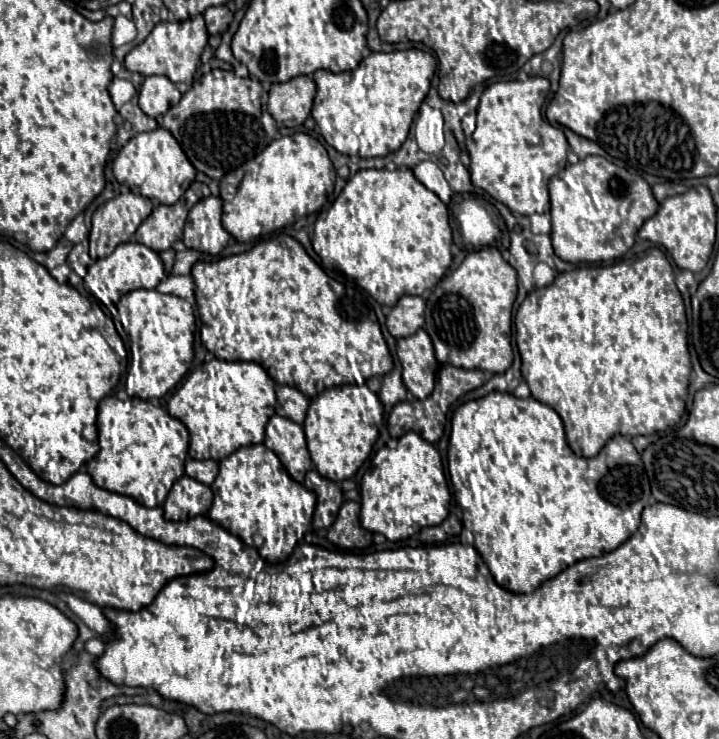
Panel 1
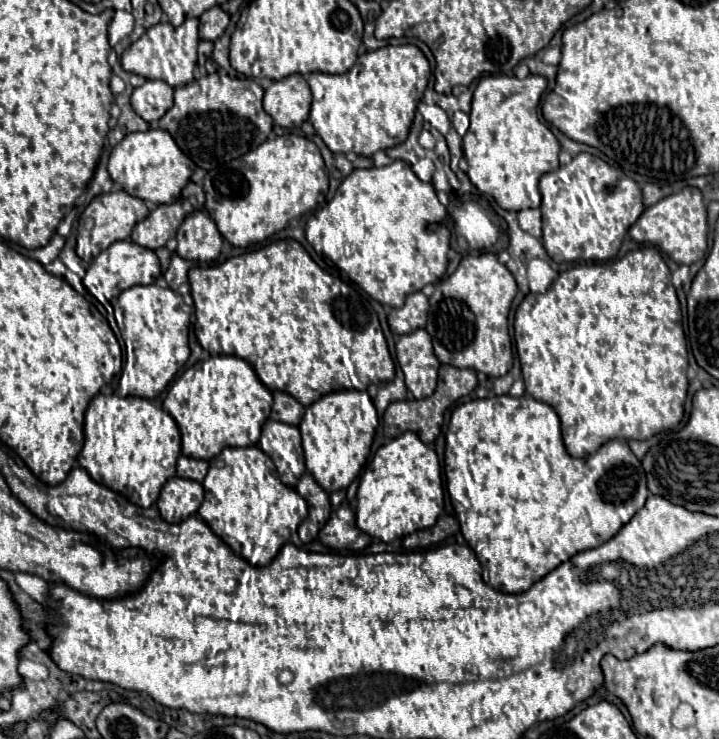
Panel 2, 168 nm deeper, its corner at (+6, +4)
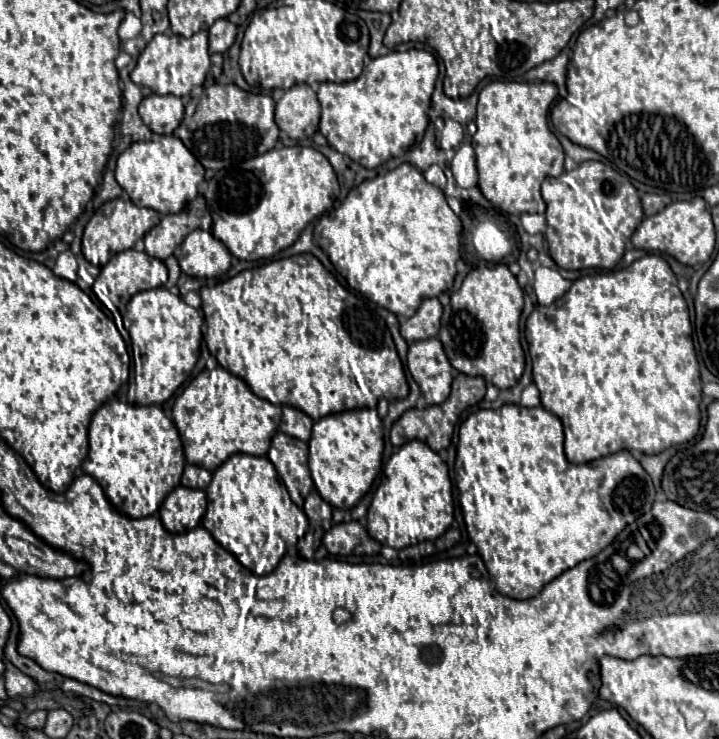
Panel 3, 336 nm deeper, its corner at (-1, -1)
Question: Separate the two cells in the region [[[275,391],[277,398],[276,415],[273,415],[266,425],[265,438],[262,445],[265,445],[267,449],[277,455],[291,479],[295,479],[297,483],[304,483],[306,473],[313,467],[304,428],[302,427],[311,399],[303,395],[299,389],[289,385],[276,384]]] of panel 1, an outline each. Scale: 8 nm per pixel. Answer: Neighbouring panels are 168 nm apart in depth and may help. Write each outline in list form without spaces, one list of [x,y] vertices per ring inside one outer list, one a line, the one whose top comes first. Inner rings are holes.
[[[276,384],[275,391],[277,398],[276,414],[302,425],[305,422],[311,399],[303,395],[299,389],[289,385]]]
[[[273,415],[266,425],[262,445],[277,455],[291,479],[304,483],[306,473],[313,466],[302,425],[287,417]]]

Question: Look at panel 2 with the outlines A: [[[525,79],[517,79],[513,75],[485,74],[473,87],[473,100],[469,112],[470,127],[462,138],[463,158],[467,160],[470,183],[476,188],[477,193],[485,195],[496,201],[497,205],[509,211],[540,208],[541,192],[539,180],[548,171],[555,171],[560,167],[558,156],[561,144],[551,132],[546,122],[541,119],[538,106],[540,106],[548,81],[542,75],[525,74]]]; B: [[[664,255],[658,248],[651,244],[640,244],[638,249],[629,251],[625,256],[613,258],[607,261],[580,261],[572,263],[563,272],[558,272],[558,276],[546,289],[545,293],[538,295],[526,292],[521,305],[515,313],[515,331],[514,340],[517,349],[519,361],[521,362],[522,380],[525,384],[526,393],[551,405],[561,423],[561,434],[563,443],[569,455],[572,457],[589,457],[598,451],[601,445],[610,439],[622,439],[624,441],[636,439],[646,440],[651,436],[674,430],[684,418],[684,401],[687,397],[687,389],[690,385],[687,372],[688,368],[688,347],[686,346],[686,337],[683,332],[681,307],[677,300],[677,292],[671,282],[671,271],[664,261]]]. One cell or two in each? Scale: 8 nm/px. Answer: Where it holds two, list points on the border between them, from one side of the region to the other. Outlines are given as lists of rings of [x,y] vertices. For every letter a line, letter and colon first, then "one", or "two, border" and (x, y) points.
A: one
B: one

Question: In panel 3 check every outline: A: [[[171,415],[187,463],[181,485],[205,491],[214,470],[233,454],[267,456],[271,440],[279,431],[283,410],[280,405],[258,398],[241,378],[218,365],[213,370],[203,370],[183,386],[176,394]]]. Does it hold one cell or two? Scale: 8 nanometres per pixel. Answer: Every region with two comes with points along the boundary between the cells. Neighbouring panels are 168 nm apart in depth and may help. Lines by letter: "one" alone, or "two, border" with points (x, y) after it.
A: two, border (187, 464), (201, 465), (213, 472)

